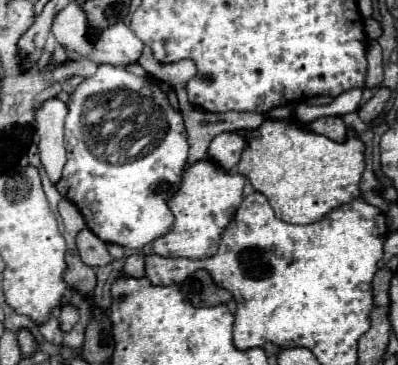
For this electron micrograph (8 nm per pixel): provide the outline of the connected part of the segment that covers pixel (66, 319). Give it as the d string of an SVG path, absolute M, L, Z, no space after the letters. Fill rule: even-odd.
M63 305L63 311L61 311L60 329L63 332L70 331L73 325L79 321L79 309L73 307L73 305Z

